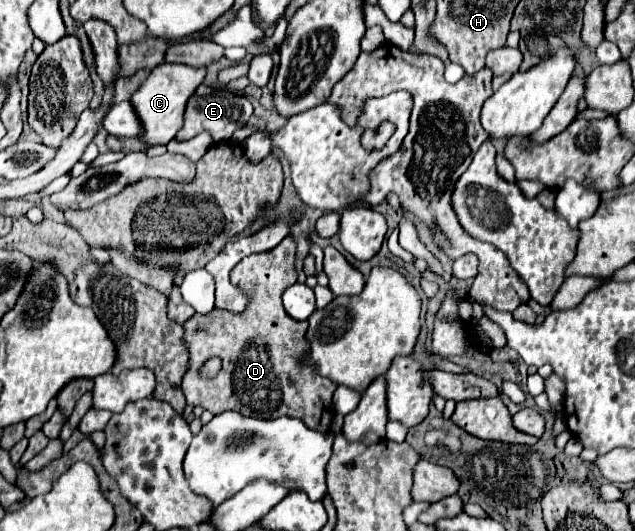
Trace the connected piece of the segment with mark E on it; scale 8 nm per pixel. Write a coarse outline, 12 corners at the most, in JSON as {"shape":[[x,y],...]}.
{"shape":[[200,84],[176,140],[230,140],[248,124],[246,96]]}

